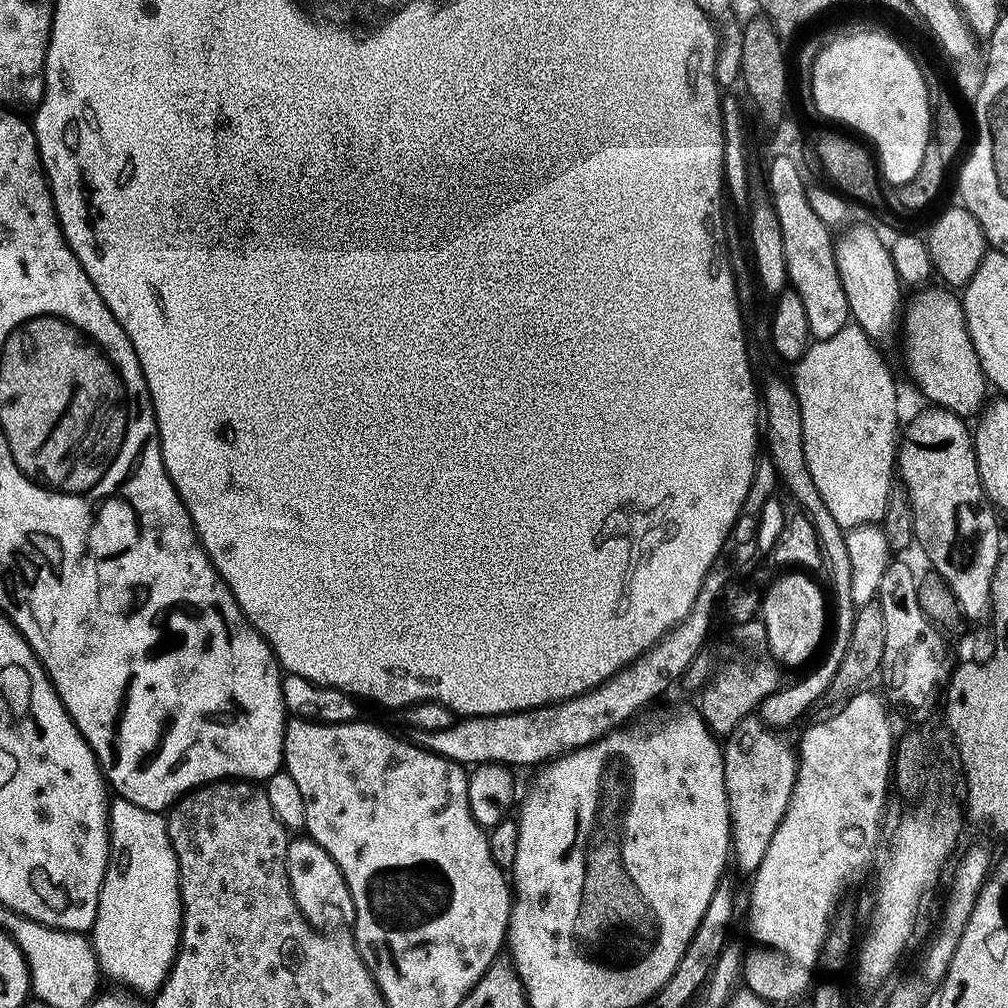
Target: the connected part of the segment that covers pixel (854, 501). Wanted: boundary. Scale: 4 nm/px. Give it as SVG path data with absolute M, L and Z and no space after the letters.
M850 322L831 338L809 343L806 354L795 361L796 373L790 380L791 387L796 390L798 406L802 406L802 438L810 478L814 478L818 494L822 494L826 510L834 514L834 522L845 530L883 521L888 496L894 487L898 451L896 380L876 348L879 347L874 341L855 322Z

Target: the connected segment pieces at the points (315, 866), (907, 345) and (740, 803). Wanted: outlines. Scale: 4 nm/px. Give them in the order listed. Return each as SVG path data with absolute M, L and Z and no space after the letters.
M291 837L287 846L287 874L291 883L291 890L295 896L296 905L300 912L308 920L308 923L317 930L344 930L356 919L354 910L354 898L350 898L350 886L346 886L346 878L342 870L314 842L311 837Z
M921 287L920 293L903 305L904 364L928 402L955 416L972 418L989 399L990 385L970 338L961 297L947 287L932 287Z
M751 714L726 736L724 781L730 810L732 834L730 856L734 868L754 874L770 850L770 838L782 822L796 785L798 752L783 731L769 726L759 715Z

